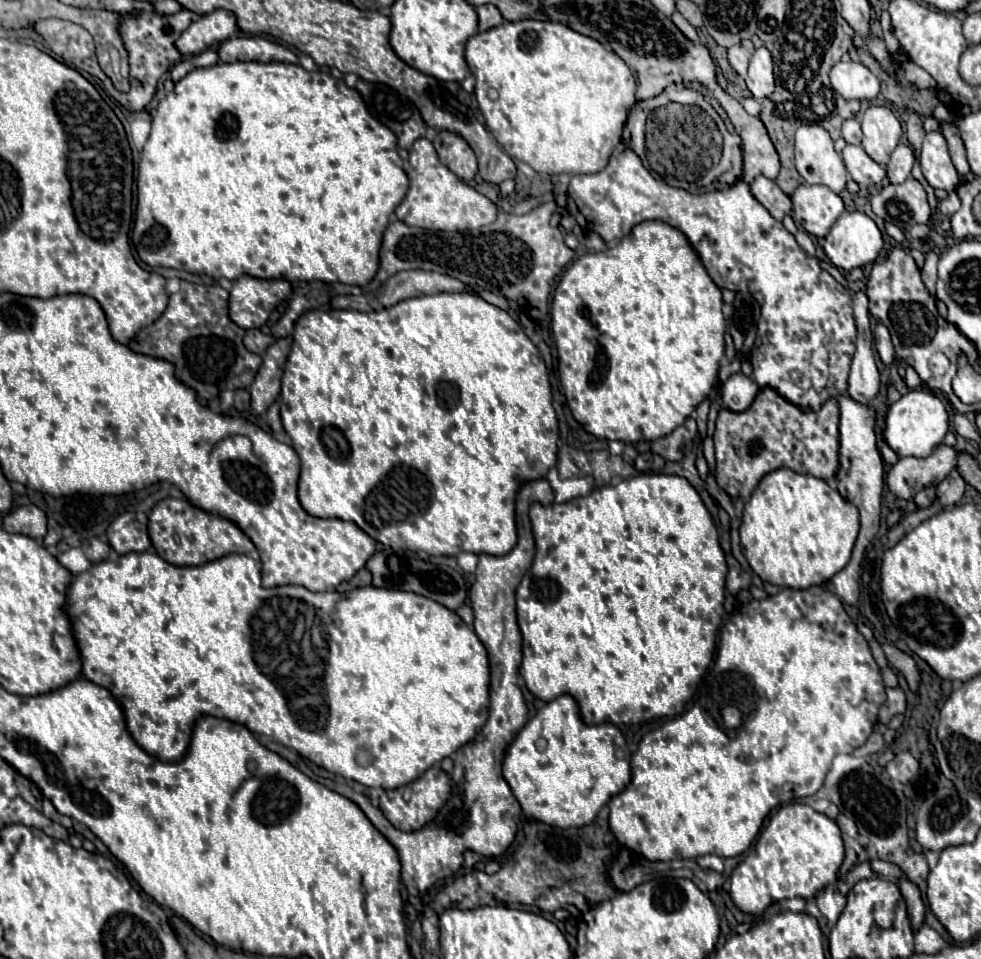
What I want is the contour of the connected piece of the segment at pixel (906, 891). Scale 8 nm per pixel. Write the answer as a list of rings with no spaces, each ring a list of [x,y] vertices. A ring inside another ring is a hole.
[[[906,877],[898,881],[898,887],[900,887],[900,893],[904,895],[904,901],[908,905],[908,917],[910,917],[912,929],[916,931],[924,921],[924,903],[922,903],[922,897],[920,897],[920,889],[918,889],[916,883],[912,883]]]

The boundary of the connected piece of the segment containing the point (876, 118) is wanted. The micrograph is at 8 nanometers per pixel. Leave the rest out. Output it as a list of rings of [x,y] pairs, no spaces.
[[[872,105],[862,115],[862,147],[880,165],[886,165],[890,153],[902,139],[902,125],[888,107]]]

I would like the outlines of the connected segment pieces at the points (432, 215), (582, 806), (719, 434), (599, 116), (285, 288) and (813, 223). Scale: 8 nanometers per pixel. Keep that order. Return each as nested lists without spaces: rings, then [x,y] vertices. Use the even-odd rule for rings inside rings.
[[[418,139],[414,143],[410,159],[406,161],[406,175],[410,179],[410,189],[396,209],[398,221],[408,223],[410,227],[430,231],[466,231],[484,227],[496,219],[496,205],[446,169],[428,139]]]
[[[562,695],[550,703],[546,703],[534,719],[530,719],[524,729],[516,735],[516,739],[510,743],[506,757],[504,757],[504,779],[508,781],[514,797],[520,801],[526,815],[554,825],[554,827],[584,827],[594,821],[600,807],[604,807],[610,797],[624,791],[624,787],[632,779],[630,761],[624,755],[626,741],[618,727],[612,723],[588,727],[580,719],[576,701],[570,695]]]
[[[762,387],[746,411],[736,413],[726,407],[718,411],[714,433],[716,483],[730,497],[748,501],[758,481],[766,473],[782,467],[832,481],[836,479],[836,467],[840,467],[838,425],[840,409],[836,397],[830,397],[818,411],[804,411],[772,387]]]
[[[522,19],[514,23],[504,21],[500,27],[468,39],[466,63],[476,77],[474,95],[486,127],[510,157],[548,175],[598,173],[608,165],[614,147],[620,143],[628,111],[636,103],[634,75],[614,51],[562,23]]]
[[[244,275],[236,281],[230,291],[228,311],[230,319],[242,329],[262,327],[276,305],[280,305],[292,291],[290,283],[284,279],[256,279]],[[236,281],[244,281],[244,291],[236,291]]]
[[[800,185],[792,193],[794,221],[810,235],[824,237],[844,211],[842,199],[824,185]]]

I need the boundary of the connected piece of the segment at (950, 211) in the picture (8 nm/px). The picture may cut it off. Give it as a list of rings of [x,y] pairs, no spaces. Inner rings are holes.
[[[956,191],[948,193],[948,195],[946,195],[942,201],[938,201],[938,211],[940,211],[944,217],[954,215],[958,209],[960,209],[960,199],[958,199]]]

